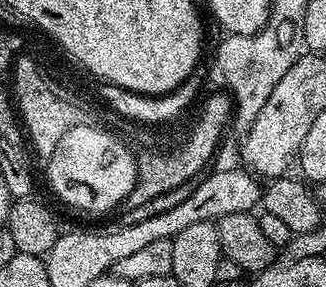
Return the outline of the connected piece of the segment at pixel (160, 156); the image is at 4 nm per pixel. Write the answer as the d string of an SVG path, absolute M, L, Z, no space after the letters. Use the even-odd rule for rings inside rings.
M210 96L204 106L210 110L208 118L198 121L190 130L184 142L170 152L158 150L138 150L135 155L135 177L132 190L122 203L123 210L130 212L138 210L150 202L178 189L186 182L191 183L206 169L206 164L211 160L216 146L222 136L224 126L232 116L232 102L229 97Z

